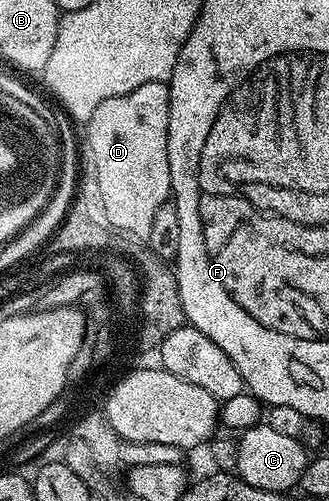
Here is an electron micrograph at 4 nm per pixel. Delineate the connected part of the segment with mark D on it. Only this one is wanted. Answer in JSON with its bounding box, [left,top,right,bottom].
[85,83,172,235]

